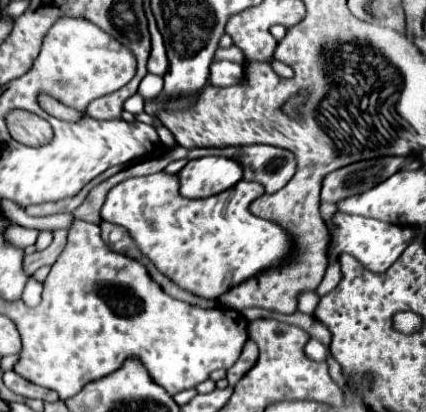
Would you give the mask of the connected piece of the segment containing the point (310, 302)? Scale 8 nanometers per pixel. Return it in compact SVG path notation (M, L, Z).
M306 291L306 293L302 293L300 297L298 297L298 311L302 311L302 313L312 313L314 311L314 307L318 305L318 295L314 293L314 291Z

